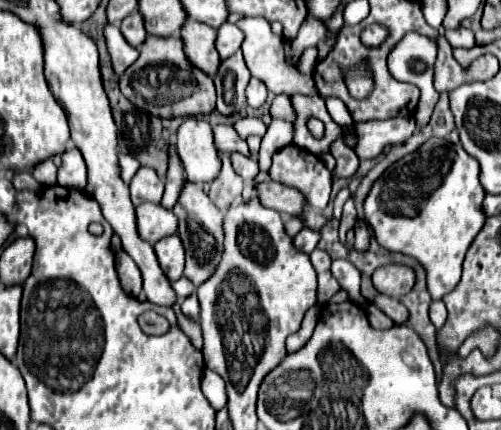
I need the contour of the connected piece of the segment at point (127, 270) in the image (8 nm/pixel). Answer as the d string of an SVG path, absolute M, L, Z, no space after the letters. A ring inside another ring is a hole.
M114 234L111 239L111 247L116 256L116 269L118 269L118 277L120 283L124 287L126 293L138 297L138 293L142 291L142 277L140 277L140 269L136 267L136 263L128 257L128 253L124 253L119 237Z

